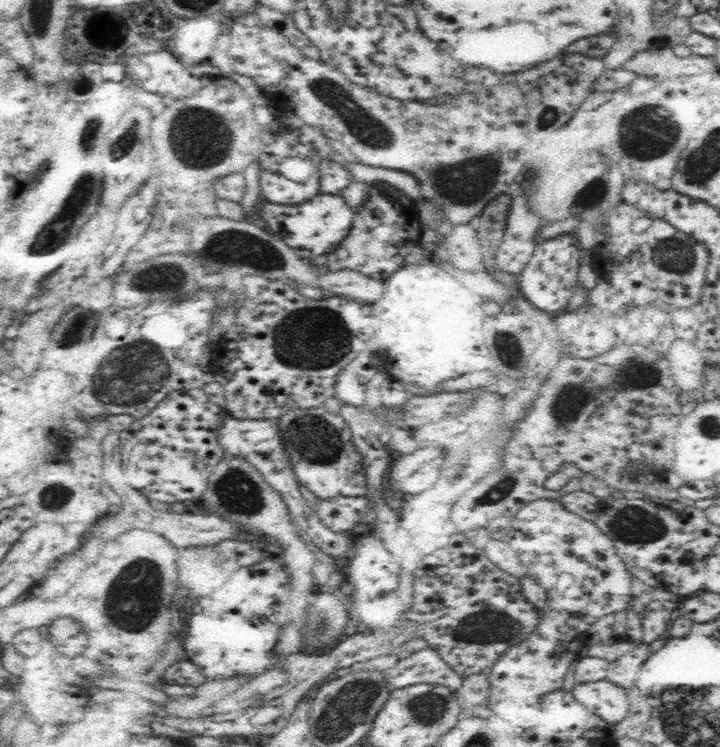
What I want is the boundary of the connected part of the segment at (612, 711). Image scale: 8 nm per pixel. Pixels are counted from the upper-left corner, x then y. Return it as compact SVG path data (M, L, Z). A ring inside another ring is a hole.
M604 675L569 686L577 701L603 718L610 727L628 716L630 703L626 689L610 682Z

